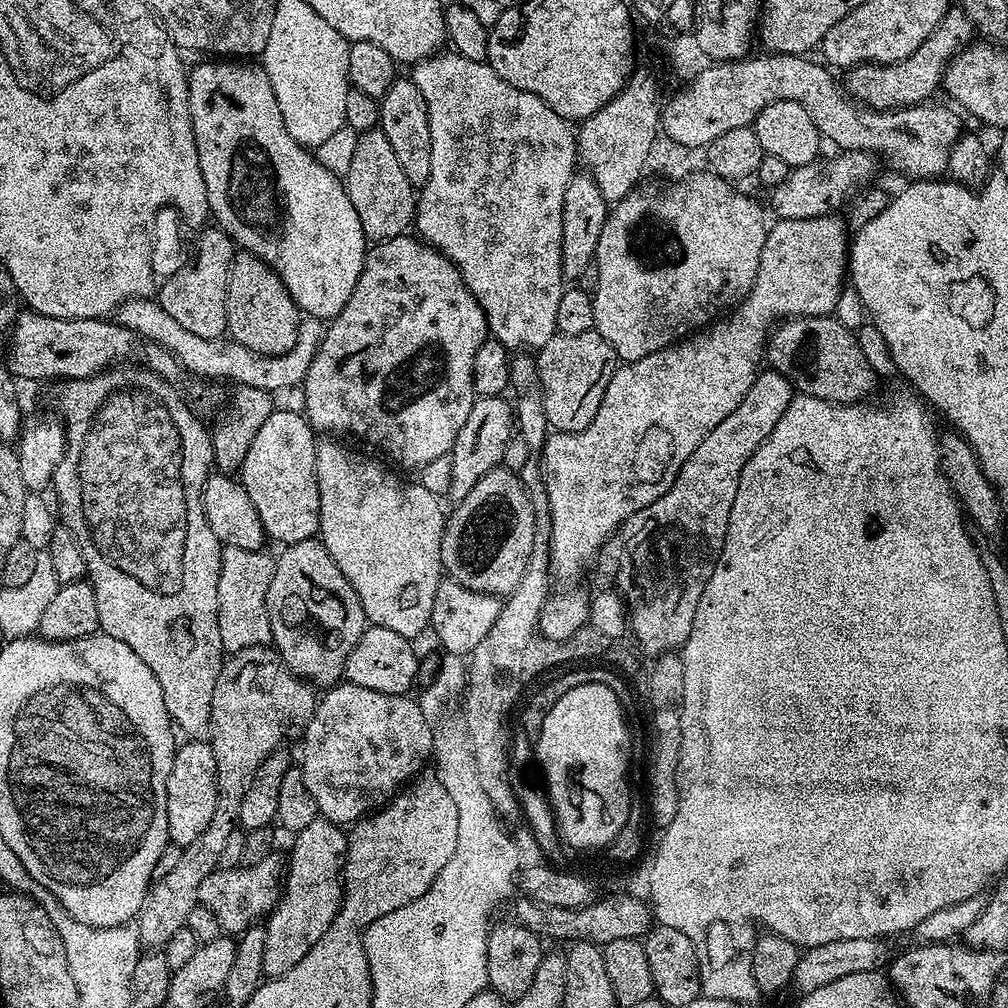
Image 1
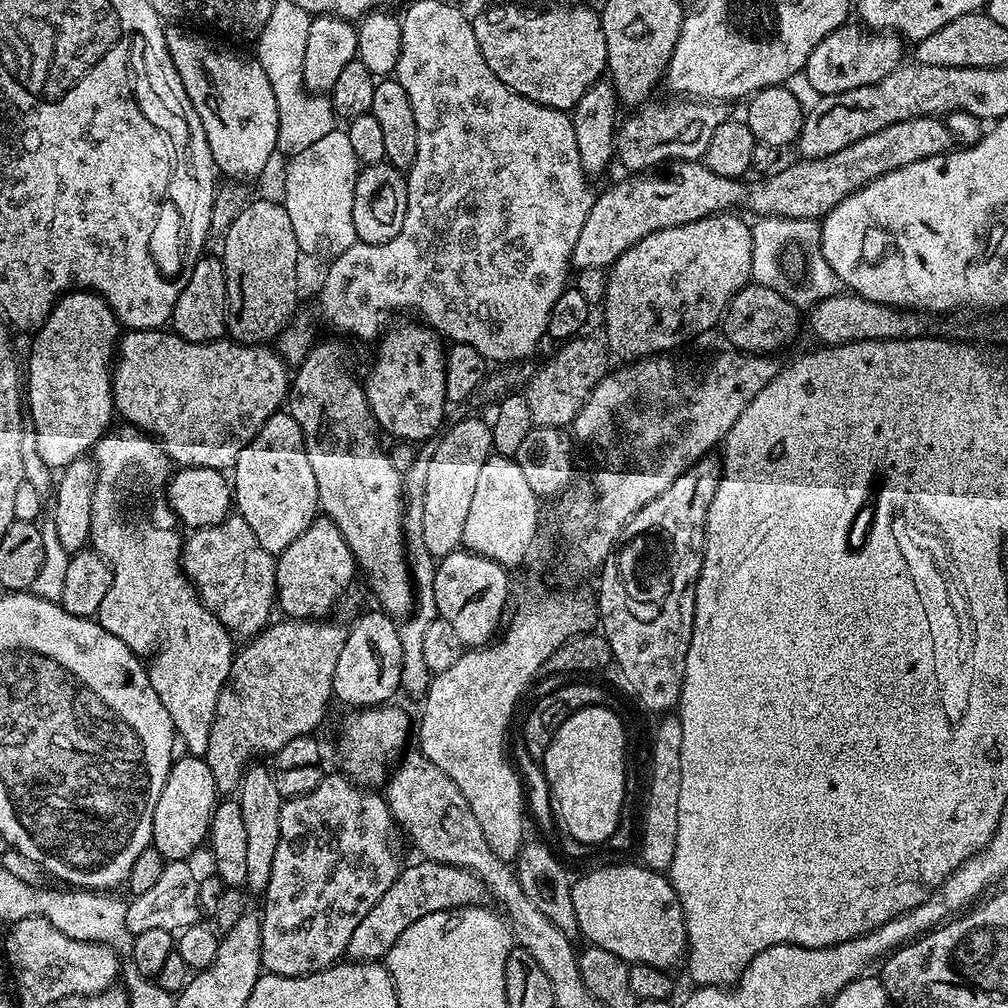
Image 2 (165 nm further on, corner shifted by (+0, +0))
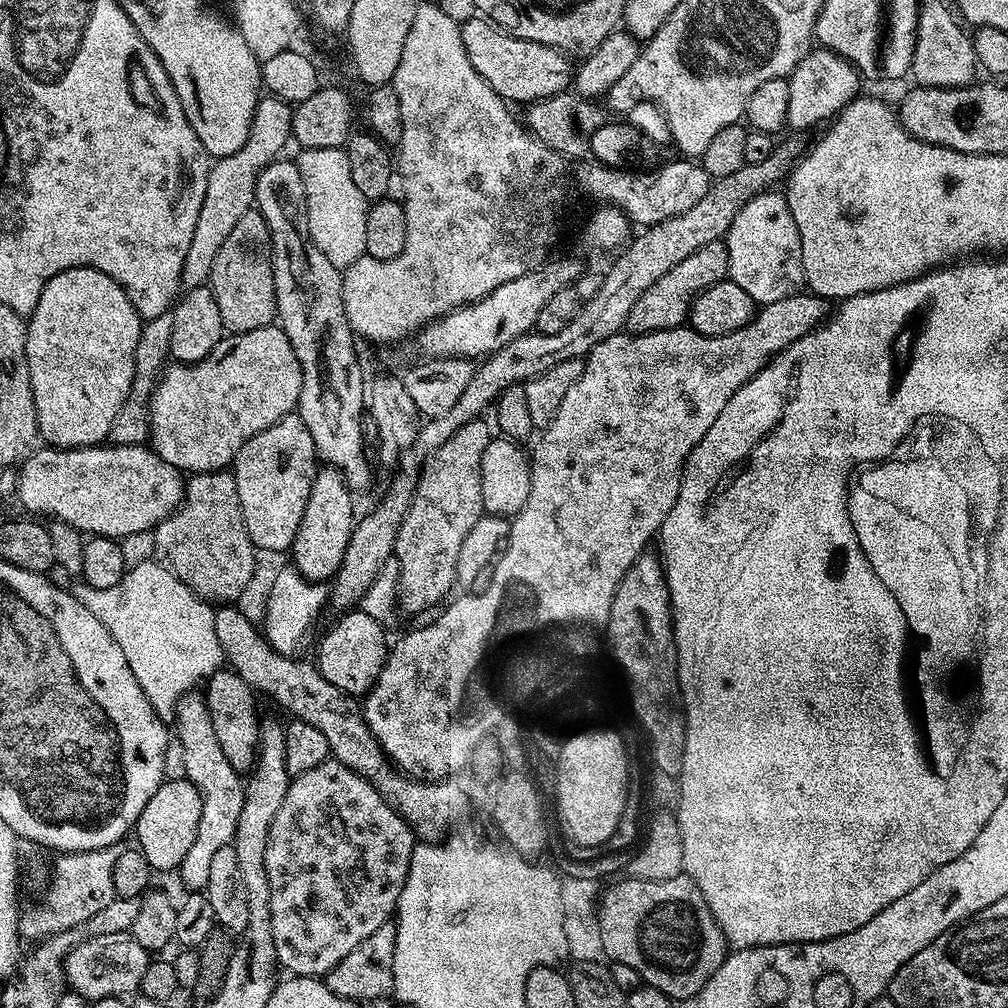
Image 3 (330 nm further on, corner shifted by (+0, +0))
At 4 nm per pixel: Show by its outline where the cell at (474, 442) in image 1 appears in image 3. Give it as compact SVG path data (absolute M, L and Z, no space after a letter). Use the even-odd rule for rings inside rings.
M480 418L466 422L466 426L462 426L456 434L450 434L450 438L446 438L446 442L442 442L442 446L432 452L420 469L412 505L396 535L394 558L400 571L398 608L401 613L424 612L427 608L434 607L451 590L452 584L457 583L458 549L466 539L466 534L474 530L474 522L478 522L485 515L482 502L482 453L486 451L490 433L484 422Z

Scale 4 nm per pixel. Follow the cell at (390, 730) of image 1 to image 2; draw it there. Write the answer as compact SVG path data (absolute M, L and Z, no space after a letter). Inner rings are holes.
M389 702L353 711L353 716L346 717L340 728L340 764L344 767L341 768L343 775L365 790L383 785L409 747L408 716L394 705Z

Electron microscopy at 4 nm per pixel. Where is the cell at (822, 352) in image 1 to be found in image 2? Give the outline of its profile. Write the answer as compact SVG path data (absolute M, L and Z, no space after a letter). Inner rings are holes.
M750 282L742 290L738 290L738 294L734 294L734 298L728 303L728 311L722 317L723 328L725 338L732 343L729 345L737 352L776 354L776 351L779 348L786 347L795 338L796 331L802 328L802 312L800 308L793 305L780 291Z

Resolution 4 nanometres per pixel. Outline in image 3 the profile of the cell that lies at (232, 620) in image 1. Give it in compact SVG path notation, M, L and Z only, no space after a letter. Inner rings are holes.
M231 471L198 472L187 477L184 485L184 499L180 507L151 533L155 559L169 568L191 592L201 600L209 602L236 602L248 588L252 575L256 572L258 550L253 546L246 522L242 518L242 502L238 502L238 486Z

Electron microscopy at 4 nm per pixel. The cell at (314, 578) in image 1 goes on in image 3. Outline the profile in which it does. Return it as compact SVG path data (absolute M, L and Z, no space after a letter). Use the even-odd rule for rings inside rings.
M335 466L317 467L316 477L310 486L310 498L306 498L306 510L290 549L291 563L307 580L329 581L342 566L342 558L358 516L352 505L352 496L353 489L349 488L344 475Z

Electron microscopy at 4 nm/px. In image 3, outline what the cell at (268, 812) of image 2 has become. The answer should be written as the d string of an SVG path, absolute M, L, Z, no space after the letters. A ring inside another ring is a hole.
M217 670L206 681L208 696L206 703L210 722L214 722L214 734L222 745L222 754L230 761L230 766L244 774L256 762L256 751L260 741L261 713L256 713L257 693L239 674L231 670Z

